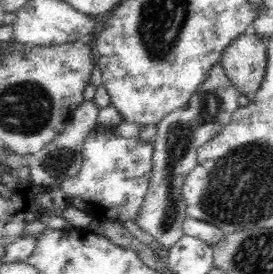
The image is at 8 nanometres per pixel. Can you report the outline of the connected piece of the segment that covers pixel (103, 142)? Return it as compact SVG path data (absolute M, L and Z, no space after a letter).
M96 123L82 146L80 171L59 183L69 206L83 210L96 221L138 221L142 202L150 189L154 165L153 139L119 138L109 125Z

